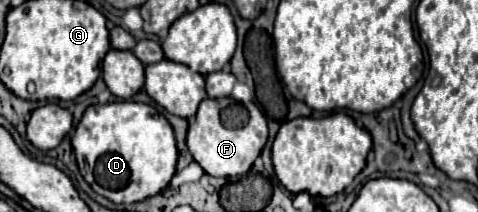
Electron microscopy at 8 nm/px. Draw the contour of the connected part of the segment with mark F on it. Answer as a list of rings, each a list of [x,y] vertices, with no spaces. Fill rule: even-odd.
[[[204,99],[198,107],[198,113],[194,115],[194,119],[190,119],[190,129],[188,129],[188,149],[194,157],[194,161],[212,177],[226,177],[226,179],[234,179],[240,175],[246,175],[250,171],[250,167],[254,165],[254,161],[258,159],[258,155],[262,153],[266,141],[268,141],[268,125],[266,125],[266,117],[260,111],[260,107],[256,103],[238,105],[234,99]],[[234,119],[244,119],[244,125],[232,125],[230,121]]]

